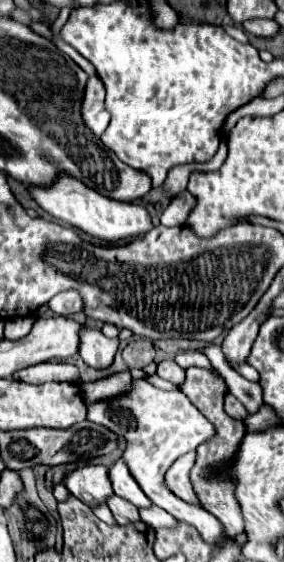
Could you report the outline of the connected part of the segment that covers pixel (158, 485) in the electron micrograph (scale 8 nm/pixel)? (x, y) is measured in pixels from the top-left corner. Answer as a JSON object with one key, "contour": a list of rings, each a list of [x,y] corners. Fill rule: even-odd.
{"contour":[[[133,379],[131,389],[127,393],[89,403],[87,419],[107,427],[109,431],[125,439],[127,449],[123,459],[131,475],[135,477],[135,481],[139,483],[139,487],[151,499],[153,505],[165,509],[175,519],[197,527],[197,531],[207,543],[219,543],[223,539],[223,527],[211,513],[207,513],[199,505],[189,505],[177,499],[165,487],[163,481],[165,471],[173,465],[173,461],[177,461],[181,455],[189,451],[195,451],[199,443],[213,437],[213,425],[199,413],[199,409],[181,391],[161,391],[149,385],[145,379]]]}

